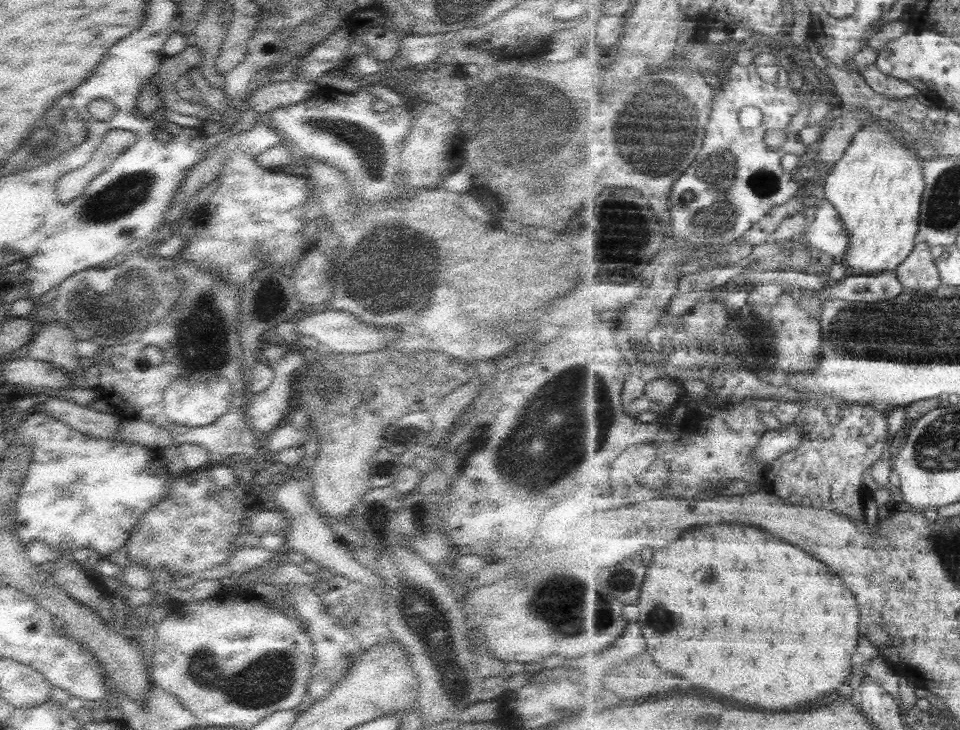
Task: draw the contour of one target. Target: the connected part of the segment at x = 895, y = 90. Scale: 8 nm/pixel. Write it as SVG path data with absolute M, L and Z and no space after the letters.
M877 64L876 66L870 66L863 72L862 76L874 90L890 97L890 99L907 99L920 92L920 89L916 88L914 83L885 74Z

